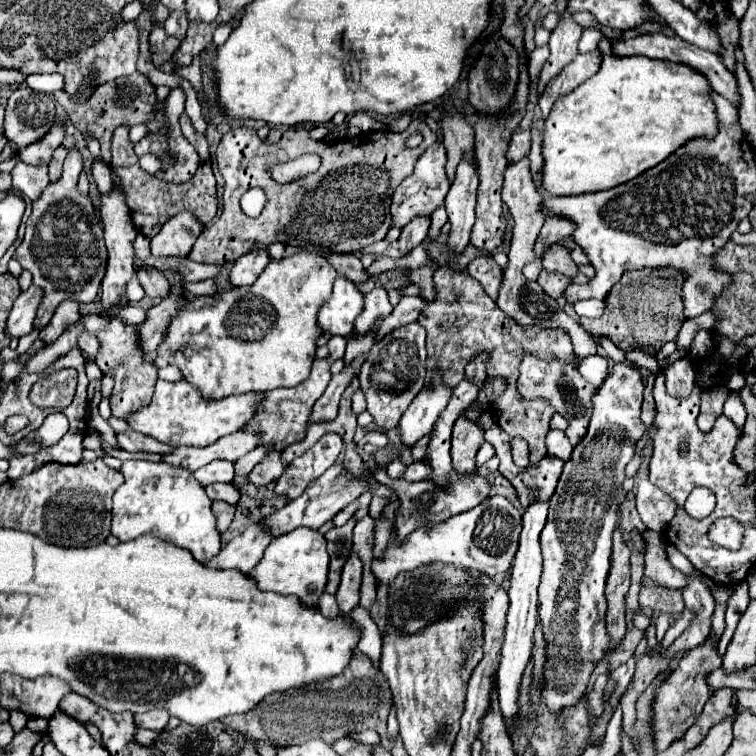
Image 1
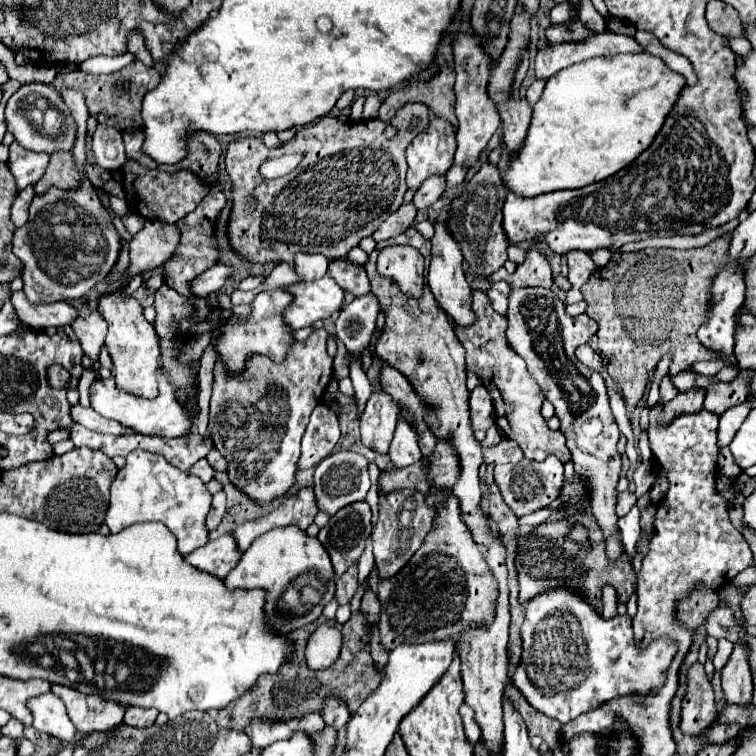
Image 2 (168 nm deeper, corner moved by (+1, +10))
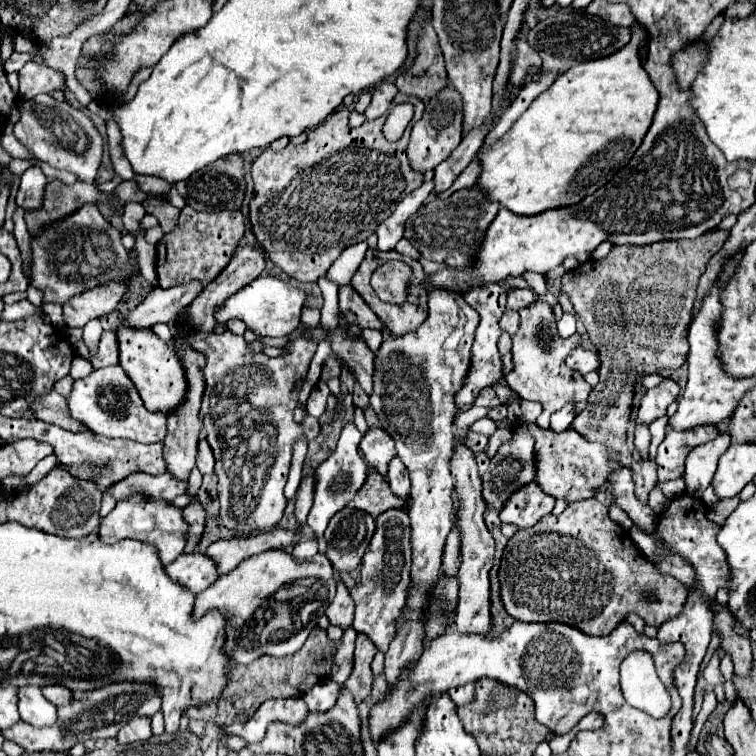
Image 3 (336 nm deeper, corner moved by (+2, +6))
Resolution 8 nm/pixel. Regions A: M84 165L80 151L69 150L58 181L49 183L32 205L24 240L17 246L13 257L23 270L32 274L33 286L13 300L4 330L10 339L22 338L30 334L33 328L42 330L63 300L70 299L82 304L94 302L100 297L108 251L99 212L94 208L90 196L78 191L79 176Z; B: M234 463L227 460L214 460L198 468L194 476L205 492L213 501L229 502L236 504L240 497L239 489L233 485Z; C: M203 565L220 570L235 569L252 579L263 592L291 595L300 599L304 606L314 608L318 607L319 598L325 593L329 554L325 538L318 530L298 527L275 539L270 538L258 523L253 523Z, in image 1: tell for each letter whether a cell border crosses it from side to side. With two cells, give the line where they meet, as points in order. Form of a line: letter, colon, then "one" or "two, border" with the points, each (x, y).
A: two, border (32, 286), (40, 292), (40, 300), (36, 306), (32, 321), (33, 327)
B: two, border (231, 483), (214, 482), (204, 486)
C: two, border (271, 538), (263, 550), (260, 559), (247, 575)

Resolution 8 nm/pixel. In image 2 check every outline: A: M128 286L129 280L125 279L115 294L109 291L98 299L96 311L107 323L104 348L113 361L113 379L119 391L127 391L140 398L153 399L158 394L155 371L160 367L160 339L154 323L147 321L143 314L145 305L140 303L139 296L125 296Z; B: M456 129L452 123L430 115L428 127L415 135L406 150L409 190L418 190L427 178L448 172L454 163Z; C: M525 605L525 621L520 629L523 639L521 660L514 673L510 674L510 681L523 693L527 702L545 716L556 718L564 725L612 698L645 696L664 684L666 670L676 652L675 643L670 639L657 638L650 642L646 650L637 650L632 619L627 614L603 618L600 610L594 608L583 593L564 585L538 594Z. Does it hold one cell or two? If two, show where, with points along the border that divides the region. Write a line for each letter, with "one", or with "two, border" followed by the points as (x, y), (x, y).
A: one
B: one
C: one

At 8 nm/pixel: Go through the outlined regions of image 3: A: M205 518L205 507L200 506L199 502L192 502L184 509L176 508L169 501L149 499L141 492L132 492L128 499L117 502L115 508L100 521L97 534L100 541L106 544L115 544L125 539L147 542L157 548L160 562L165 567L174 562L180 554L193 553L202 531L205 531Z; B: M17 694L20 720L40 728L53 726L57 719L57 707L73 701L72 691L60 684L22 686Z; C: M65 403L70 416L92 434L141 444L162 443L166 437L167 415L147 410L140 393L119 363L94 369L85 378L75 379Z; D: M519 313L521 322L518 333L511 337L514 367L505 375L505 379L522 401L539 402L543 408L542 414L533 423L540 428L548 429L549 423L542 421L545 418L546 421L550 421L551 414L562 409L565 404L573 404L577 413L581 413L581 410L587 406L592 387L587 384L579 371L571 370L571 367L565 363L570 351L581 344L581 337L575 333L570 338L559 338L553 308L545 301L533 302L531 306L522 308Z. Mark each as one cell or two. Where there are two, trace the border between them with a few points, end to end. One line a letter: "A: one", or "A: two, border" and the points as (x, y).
A: two, border (183, 509), (182, 516), (187, 526), (183, 552)
B: two, border (41, 687), (41, 693), (56, 707)
C: one
D: one

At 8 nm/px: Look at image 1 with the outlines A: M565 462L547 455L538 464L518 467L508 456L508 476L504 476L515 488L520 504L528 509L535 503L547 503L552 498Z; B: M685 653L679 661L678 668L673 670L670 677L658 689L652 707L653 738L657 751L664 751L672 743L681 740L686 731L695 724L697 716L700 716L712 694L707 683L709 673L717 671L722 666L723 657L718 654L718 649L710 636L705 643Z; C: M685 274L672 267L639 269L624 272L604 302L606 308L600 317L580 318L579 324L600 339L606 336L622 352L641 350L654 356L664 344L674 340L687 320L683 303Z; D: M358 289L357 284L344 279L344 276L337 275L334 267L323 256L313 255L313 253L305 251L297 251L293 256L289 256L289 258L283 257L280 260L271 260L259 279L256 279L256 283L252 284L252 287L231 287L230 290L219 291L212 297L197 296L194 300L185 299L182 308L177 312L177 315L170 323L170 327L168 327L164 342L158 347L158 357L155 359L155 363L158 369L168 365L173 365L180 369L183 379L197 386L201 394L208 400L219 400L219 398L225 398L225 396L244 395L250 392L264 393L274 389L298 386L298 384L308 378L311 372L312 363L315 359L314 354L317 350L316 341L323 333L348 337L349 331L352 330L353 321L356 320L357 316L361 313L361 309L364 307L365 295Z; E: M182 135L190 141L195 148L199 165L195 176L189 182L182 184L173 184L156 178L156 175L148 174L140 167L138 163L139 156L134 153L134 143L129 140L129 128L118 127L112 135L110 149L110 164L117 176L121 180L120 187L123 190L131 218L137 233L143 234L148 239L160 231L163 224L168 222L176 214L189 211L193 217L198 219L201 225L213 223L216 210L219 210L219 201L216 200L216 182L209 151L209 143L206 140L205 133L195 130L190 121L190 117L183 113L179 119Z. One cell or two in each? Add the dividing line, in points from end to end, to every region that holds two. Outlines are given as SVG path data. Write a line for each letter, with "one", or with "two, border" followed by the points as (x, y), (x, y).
A: one
B: one
C: one
D: two, border (337, 275), (333, 281), (331, 293), (319, 306), (315, 316), (316, 324), (322, 333)
E: one

